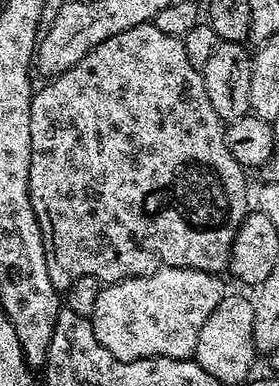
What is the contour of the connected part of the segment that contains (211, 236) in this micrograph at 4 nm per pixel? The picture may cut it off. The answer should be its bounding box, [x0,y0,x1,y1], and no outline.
[30,24,248,292]

